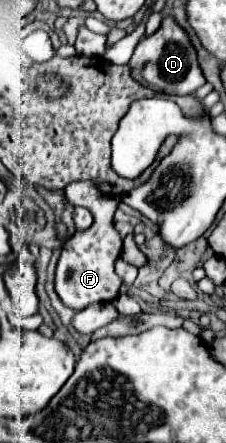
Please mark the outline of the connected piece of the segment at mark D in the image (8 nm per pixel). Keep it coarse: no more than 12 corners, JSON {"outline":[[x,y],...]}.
{"outline":[[168,16],[130,62],[136,82],[164,94],[204,86],[186,32]]}

